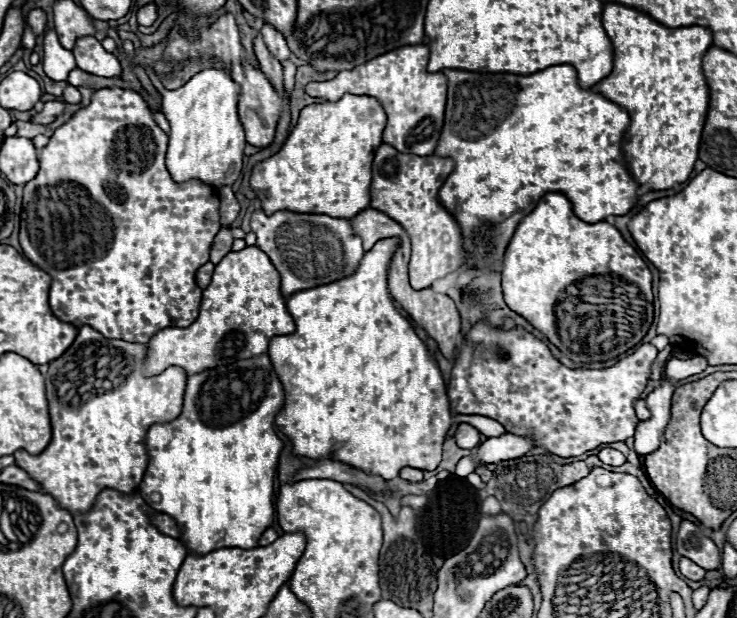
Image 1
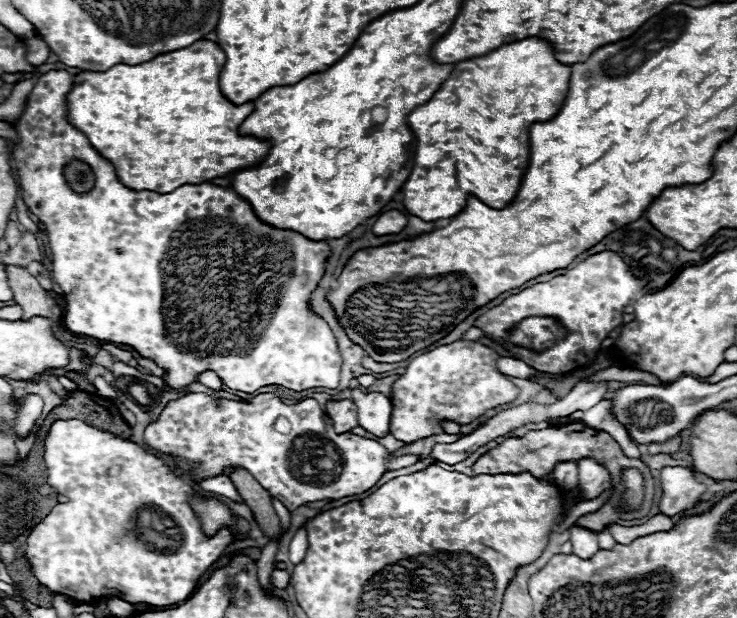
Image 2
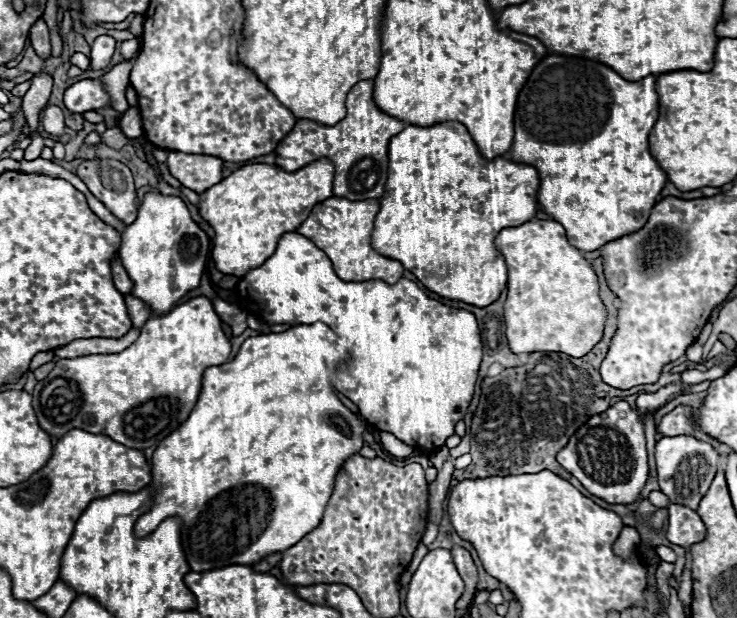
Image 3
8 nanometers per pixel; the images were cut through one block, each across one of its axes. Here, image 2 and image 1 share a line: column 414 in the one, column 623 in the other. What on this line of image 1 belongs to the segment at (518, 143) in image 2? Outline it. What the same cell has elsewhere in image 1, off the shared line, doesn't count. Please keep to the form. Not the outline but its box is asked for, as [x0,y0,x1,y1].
[434,64,638,272]

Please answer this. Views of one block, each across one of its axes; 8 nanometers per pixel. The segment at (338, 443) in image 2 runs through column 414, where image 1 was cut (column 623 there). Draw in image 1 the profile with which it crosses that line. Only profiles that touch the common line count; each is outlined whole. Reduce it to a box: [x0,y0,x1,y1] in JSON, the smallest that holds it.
[598,448,626,466]

